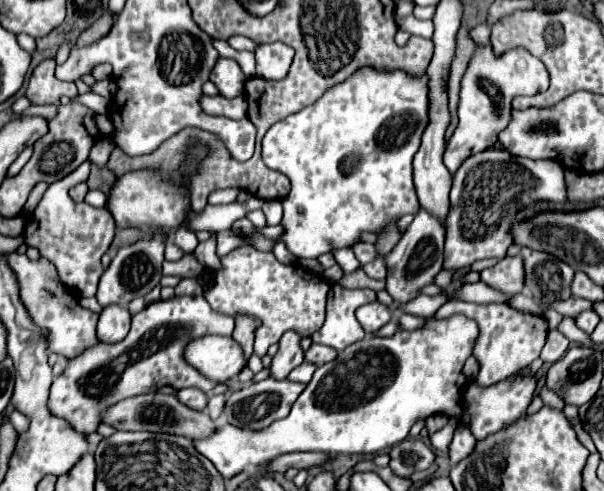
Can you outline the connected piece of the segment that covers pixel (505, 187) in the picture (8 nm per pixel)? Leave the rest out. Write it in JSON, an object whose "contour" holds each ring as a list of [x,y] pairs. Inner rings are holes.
{"contour":[[[487,148],[469,156],[453,176],[453,188],[449,193],[450,207],[447,216],[447,236],[444,244],[443,268],[463,268],[481,258],[503,258],[507,248],[511,246],[509,226],[515,222],[517,212],[535,200],[553,200],[563,202],[567,196],[563,168],[555,164],[555,160],[527,160],[515,158],[507,150]]]}

